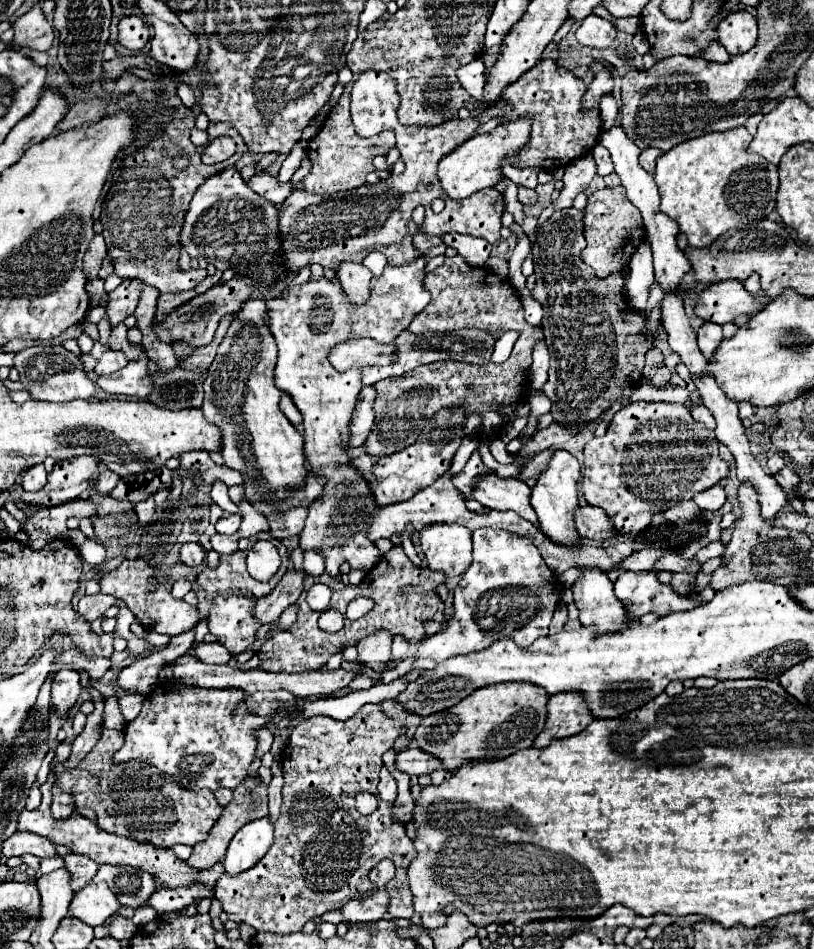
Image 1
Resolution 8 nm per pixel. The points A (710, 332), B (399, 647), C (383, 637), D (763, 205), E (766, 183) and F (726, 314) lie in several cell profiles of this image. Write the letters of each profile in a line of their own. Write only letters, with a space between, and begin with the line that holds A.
A
B
C
D E
F

